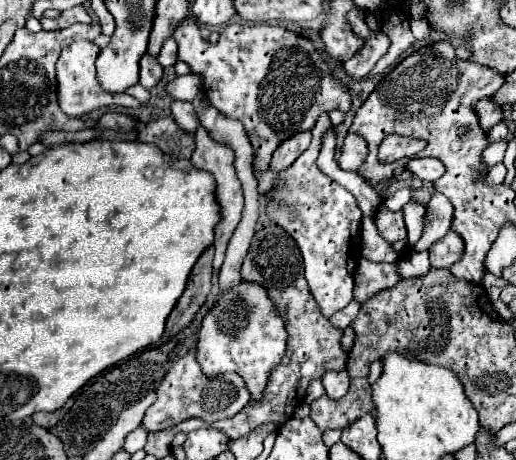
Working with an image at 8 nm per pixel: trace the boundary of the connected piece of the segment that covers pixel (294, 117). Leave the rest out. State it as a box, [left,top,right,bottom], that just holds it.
[173,17,351,171]

